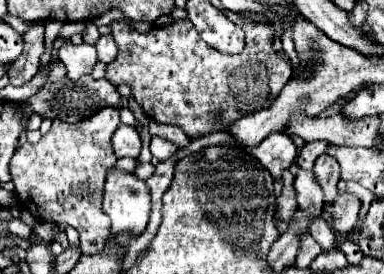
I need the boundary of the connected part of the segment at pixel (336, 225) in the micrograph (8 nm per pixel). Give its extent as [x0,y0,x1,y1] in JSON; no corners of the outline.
[323,191,359,235]

